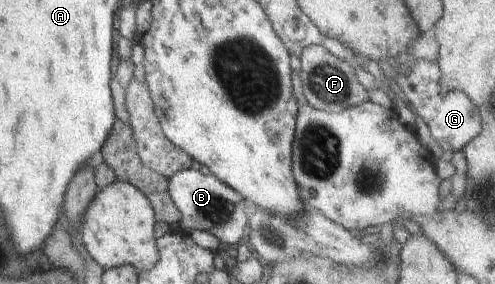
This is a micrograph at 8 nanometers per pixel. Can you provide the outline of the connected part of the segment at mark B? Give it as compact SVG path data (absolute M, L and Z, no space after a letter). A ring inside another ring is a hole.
M195 169L181 170L169 177L169 196L181 212L181 231L187 235L191 230L205 231L227 247L231 244L237 246L246 234L249 217L247 202L213 174L203 174Z

